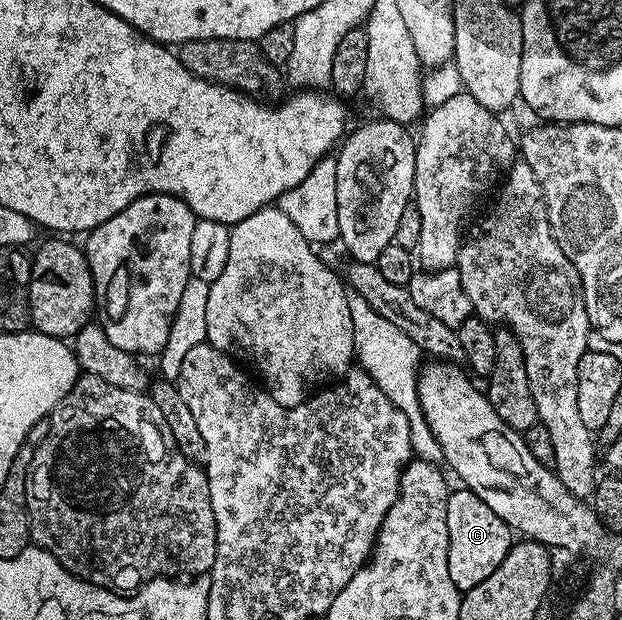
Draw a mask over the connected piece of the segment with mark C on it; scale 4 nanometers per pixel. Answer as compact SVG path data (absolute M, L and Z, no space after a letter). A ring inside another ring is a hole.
M464 486L458 489L458 492L457 489L450 491L447 502L447 570L451 574L451 582L455 582L455 586L464 594L479 586L479 582L483 582L483 578L489 577L495 571L495 566L503 562L509 547L515 542L515 536L503 518L499 518L499 514L495 514L495 510L491 510L491 506L479 498L479 494Z

